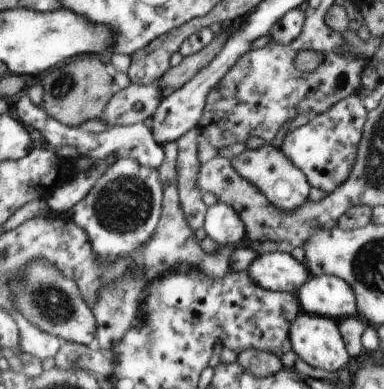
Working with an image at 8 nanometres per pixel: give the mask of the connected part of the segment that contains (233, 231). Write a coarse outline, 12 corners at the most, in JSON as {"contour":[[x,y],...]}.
{"contour":[[222,202],[206,207],[202,227],[217,246],[245,237],[237,213]]}

